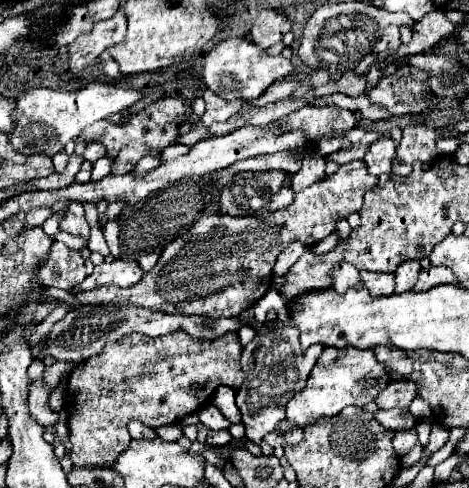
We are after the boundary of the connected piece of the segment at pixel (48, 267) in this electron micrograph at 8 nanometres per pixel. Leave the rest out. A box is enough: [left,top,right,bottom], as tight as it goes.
[35,242,87,290]

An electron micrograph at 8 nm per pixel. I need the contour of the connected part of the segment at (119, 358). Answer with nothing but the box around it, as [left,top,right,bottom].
[67,332,243,468]

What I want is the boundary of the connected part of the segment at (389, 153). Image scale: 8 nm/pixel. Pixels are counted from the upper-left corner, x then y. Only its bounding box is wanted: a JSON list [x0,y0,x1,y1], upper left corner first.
[365,132,395,176]

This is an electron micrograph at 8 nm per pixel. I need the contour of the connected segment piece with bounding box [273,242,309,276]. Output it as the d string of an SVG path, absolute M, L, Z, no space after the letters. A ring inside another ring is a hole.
M291 242L291 246L287 246L287 248L279 254L279 258L277 258L275 266L273 266L273 276L285 276L287 270L289 270L305 252L309 252L307 246L303 246L301 242Z

